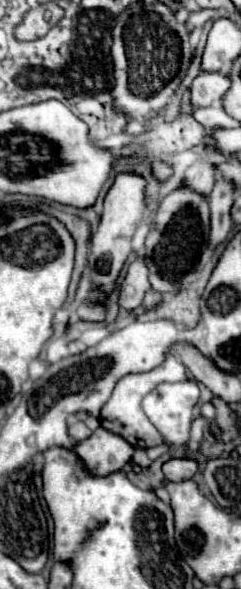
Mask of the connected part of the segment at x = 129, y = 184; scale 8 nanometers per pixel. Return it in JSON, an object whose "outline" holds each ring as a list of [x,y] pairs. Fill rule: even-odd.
{"outline":[[[119,172],[113,180],[113,186],[109,188],[105,200],[103,200],[103,214],[101,214],[101,222],[99,228],[93,236],[93,246],[91,246],[91,254],[89,254],[89,270],[91,270],[91,290],[85,296],[85,300],[79,306],[79,318],[85,322],[103,322],[107,316],[107,308],[105,302],[109,298],[109,294],[115,288],[117,276],[127,260],[127,256],[131,254],[131,240],[133,234],[137,230],[137,224],[141,222],[143,210],[147,208],[145,204],[145,188],[147,188],[147,180],[137,174],[137,172]]]}

